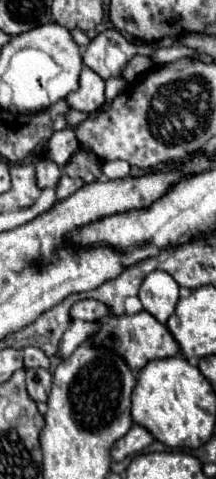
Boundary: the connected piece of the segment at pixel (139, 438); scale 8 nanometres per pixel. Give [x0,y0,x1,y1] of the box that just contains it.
[111,424,153,462]

